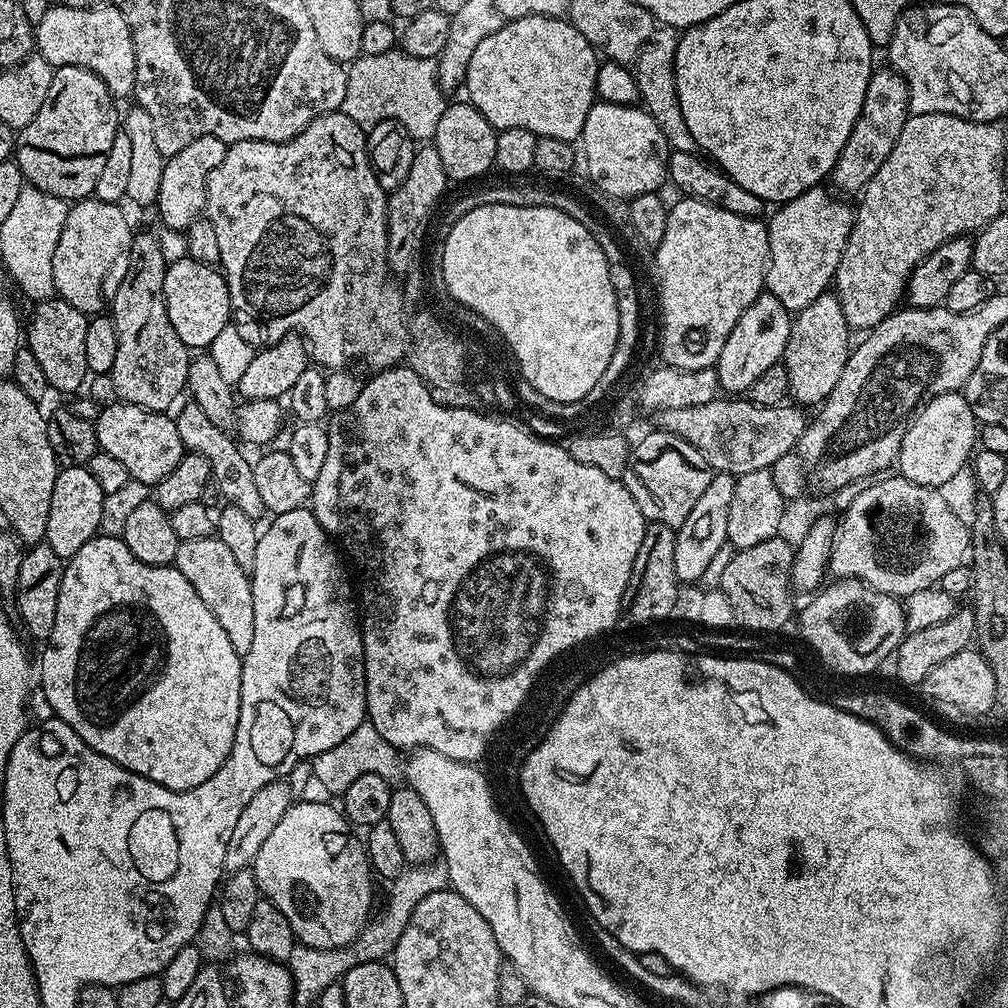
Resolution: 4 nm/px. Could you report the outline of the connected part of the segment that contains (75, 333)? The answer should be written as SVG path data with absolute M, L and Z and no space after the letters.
M59 298L39 301L35 305L32 317L26 320L26 347L31 350L38 363L42 366L42 371L46 376L49 389L60 392L76 392L84 384L84 379L90 376L86 366L86 326L89 317L85 313L79 312L70 302Z

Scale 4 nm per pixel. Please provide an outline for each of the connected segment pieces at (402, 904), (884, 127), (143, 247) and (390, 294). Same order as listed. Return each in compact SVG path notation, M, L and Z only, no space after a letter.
M433 862L409 867L401 876L391 881L392 893L388 896L388 905L380 916L380 924L369 923L368 927L360 933L359 938L345 948L331 948L330 950L318 950L302 943L297 943L296 949L290 954L287 965L292 973L292 986L297 1001L312 1000L319 1001L322 990L326 986L343 981L344 975L354 966L362 962L383 961L391 957L396 950L396 943L402 938L402 932L410 922L418 902L426 898L426 894L445 891L449 887L448 870L443 863Z
M890 68L877 69L866 88L866 98L863 99L862 110L850 132L850 138L838 162L832 167L831 187L841 188L844 192L863 193L870 178L878 174L882 162L890 158L890 150L894 150L894 142L898 140L909 115L909 94L905 80Z
M137 231L132 237L126 278L122 278L122 286L118 286L110 305L118 338L118 354L110 373L112 388L123 403L163 413L185 391L190 359L190 349L178 338L174 326L170 326L170 314L166 314L164 283L168 265L169 261L162 258L159 235Z
M344 111L328 112L324 116L316 116L294 137L287 142L258 142L247 140L237 144L229 144L226 158L210 170L206 182L206 219L213 224L215 237L218 238L219 267L228 283L228 293L234 313L234 327L246 343L253 349L270 348L279 340L293 334L304 337L309 349L313 365L324 370L340 370L352 359L361 360L368 370L395 368L396 357L403 352L404 330L400 323L400 305L396 300L396 292L384 288L384 265L388 262L388 196L378 178L372 173L372 161L368 158L368 141L366 132L356 124Z

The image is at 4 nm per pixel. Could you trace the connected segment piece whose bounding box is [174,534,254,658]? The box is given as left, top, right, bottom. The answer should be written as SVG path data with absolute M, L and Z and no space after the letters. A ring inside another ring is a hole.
M215 534L206 538L181 540L174 566L183 574L186 582L198 590L198 598L206 602L210 614L218 618L222 630L226 630L226 638L230 638L234 650L243 658L254 643L254 594L249 573L238 566L230 546L225 546Z

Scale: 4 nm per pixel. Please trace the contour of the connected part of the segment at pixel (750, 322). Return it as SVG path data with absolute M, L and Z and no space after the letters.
M767 290L754 298L750 306L746 306L742 318L734 322L734 330L730 330L730 338L726 338L726 346L722 346L722 354L714 365L721 389L725 393L747 393L754 386L754 382L758 382L758 378L762 378L762 374L770 370L770 366L783 361L793 319L793 313Z

